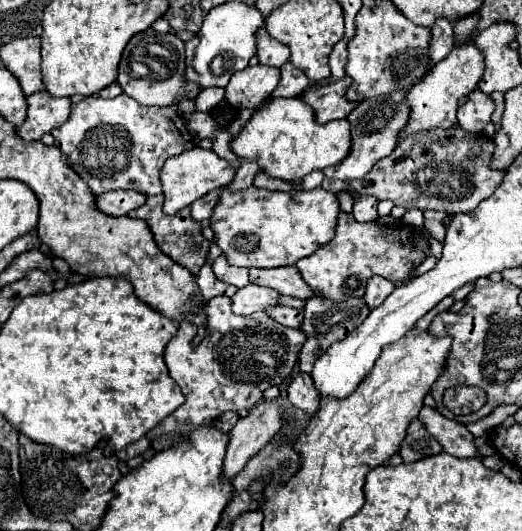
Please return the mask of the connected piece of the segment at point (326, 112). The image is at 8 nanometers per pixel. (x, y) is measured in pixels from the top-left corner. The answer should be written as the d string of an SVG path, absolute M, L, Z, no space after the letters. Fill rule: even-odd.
M345 77L337 83L327 85L327 87L309 89L303 95L303 101L309 103L315 109L317 123L329 123L329 121L335 121L335 119L345 119L351 113L355 103L345 99L349 85L351 85L351 79Z

